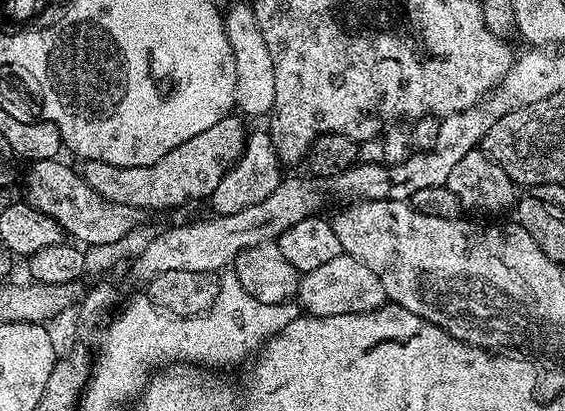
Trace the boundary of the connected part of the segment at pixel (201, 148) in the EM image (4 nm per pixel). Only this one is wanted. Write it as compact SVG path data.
M237 115L225 116L216 126L208 126L204 134L196 134L196 138L188 138L188 142L180 142L176 150L168 150L160 162L152 162L152 166L112 166L99 160L82 160L80 175L96 194L108 198L112 202L120 202L124 206L132 206L158 212L161 208L178 208L189 200L205 201L220 186L220 178L237 162L246 148L248 128Z

